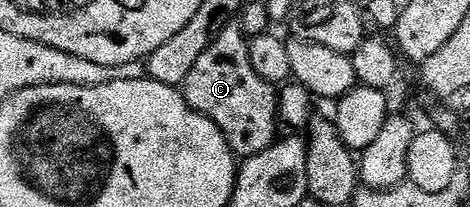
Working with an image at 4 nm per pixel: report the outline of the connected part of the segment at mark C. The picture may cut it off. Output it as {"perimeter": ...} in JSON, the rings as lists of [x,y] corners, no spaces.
{"perimeter":[[[239,25],[225,26],[210,48],[198,56],[198,64],[194,64],[182,87],[189,108],[209,118],[223,132],[228,147],[240,160],[258,156],[278,138],[278,90],[254,72],[248,43]]]}

